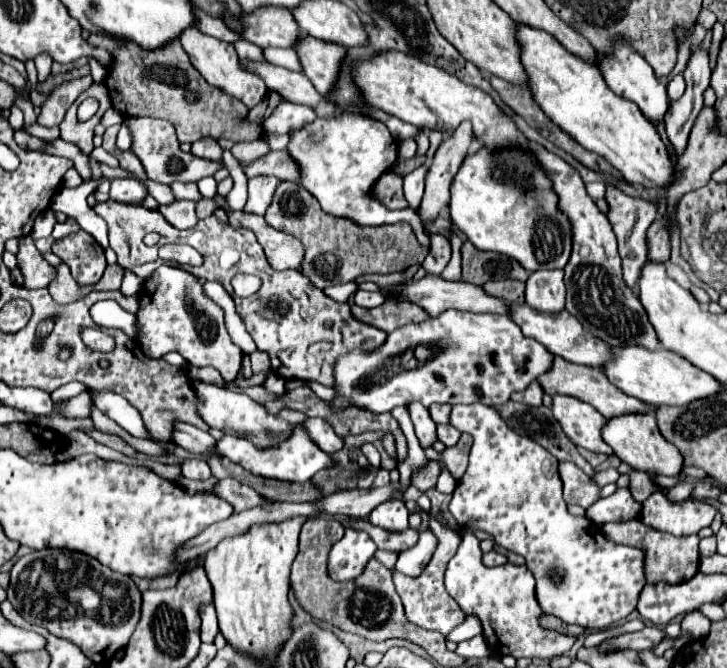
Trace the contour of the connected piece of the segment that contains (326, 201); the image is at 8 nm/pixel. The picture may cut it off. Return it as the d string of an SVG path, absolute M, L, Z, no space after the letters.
M341 112L331 118L315 118L303 128L289 132L287 152L299 166L301 184L319 200L323 212L347 218L357 226L409 222L419 243L429 247L429 236L423 234L416 210L387 210L373 194L373 186L379 176L389 172L397 160L397 142L383 122L353 112Z

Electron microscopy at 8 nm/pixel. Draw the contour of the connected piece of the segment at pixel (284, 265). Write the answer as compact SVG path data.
M229 212L229 222L245 226L249 230L255 232L259 244L265 250L265 256L269 260L269 264L275 270L299 270L301 268L301 260L303 260L303 246L293 240L293 236L271 228L263 216L255 216L255 214L243 214L243 212Z

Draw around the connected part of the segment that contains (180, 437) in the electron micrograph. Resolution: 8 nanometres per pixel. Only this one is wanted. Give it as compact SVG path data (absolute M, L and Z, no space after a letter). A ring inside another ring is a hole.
M181 420L173 422L171 438L177 446L181 446L201 458L207 458L209 452L213 450L213 444L215 444L215 438L209 432L203 432L199 428L195 428L193 424L187 424Z

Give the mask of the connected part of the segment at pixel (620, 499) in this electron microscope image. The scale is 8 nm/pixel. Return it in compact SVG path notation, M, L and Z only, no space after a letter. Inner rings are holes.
M617 488L609 498L597 500L587 508L587 518L595 524L607 522L625 522L637 518L641 512L641 504L637 504L629 492L629 488Z

